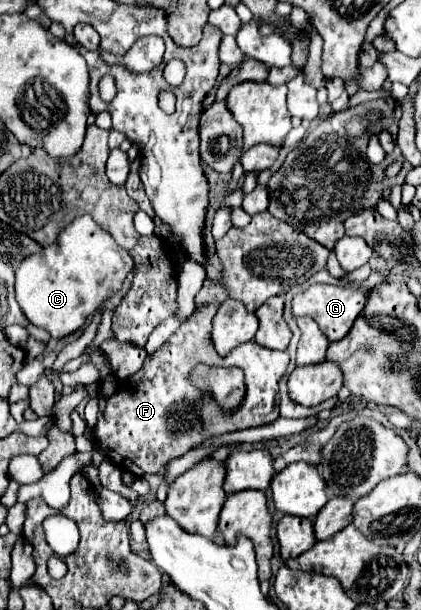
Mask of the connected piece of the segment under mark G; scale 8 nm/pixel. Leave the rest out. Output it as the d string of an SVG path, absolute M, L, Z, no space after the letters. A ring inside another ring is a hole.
M317 283L293 297L291 313L293 313L293 317L301 317L301 315L313 317L329 341L339 341L349 333L353 321L363 311L365 303L367 303L367 291L363 291L355 285L321 285L321 283Z

